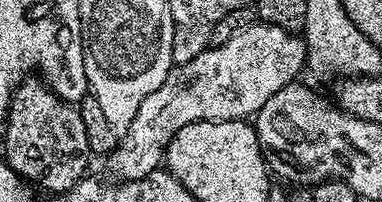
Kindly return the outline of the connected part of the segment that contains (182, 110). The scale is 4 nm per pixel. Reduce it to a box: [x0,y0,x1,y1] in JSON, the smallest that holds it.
[105,20,307,182]

